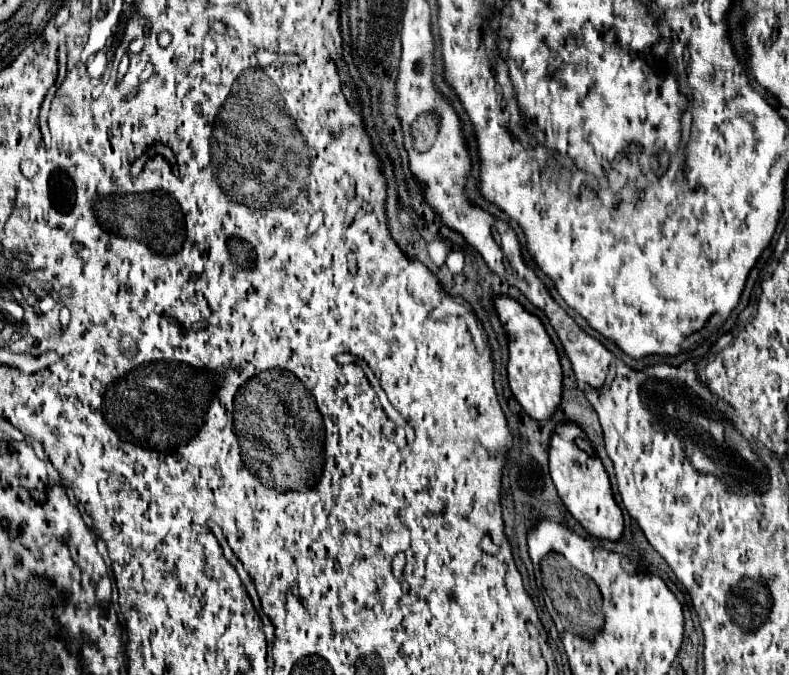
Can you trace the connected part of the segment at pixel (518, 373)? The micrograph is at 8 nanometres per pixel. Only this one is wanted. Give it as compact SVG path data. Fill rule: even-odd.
M495 297L499 321L509 335L509 385L515 399L535 421L551 421L563 399L563 369L555 343L539 317L525 311L515 299Z

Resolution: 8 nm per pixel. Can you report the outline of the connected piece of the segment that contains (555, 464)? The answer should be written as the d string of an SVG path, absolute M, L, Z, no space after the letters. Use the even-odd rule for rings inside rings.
M567 423L567 425L557 427L555 437L551 439L551 449L549 449L549 469L551 469L553 483L559 491L559 497L563 499L567 511L587 529L587 533L597 539L617 543L625 531L623 511L613 497L611 481L609 481L609 475L607 475L601 459L597 459L595 451L589 445L589 439L577 425Z

